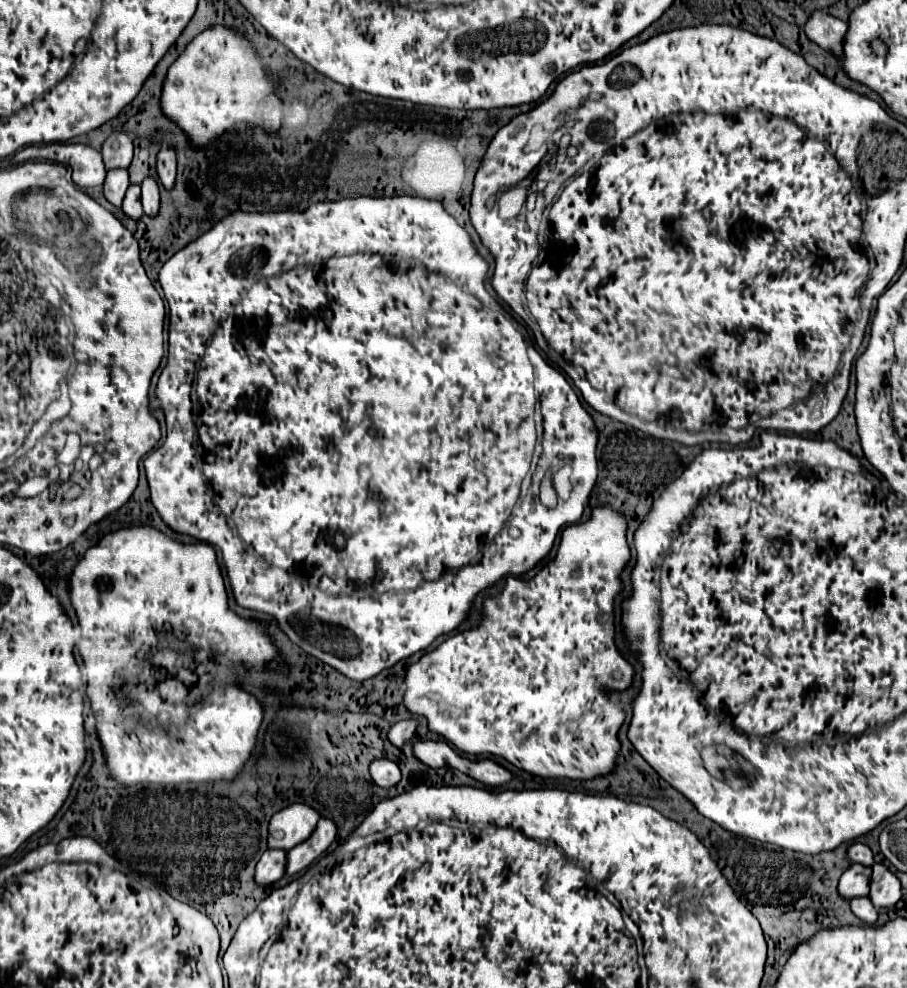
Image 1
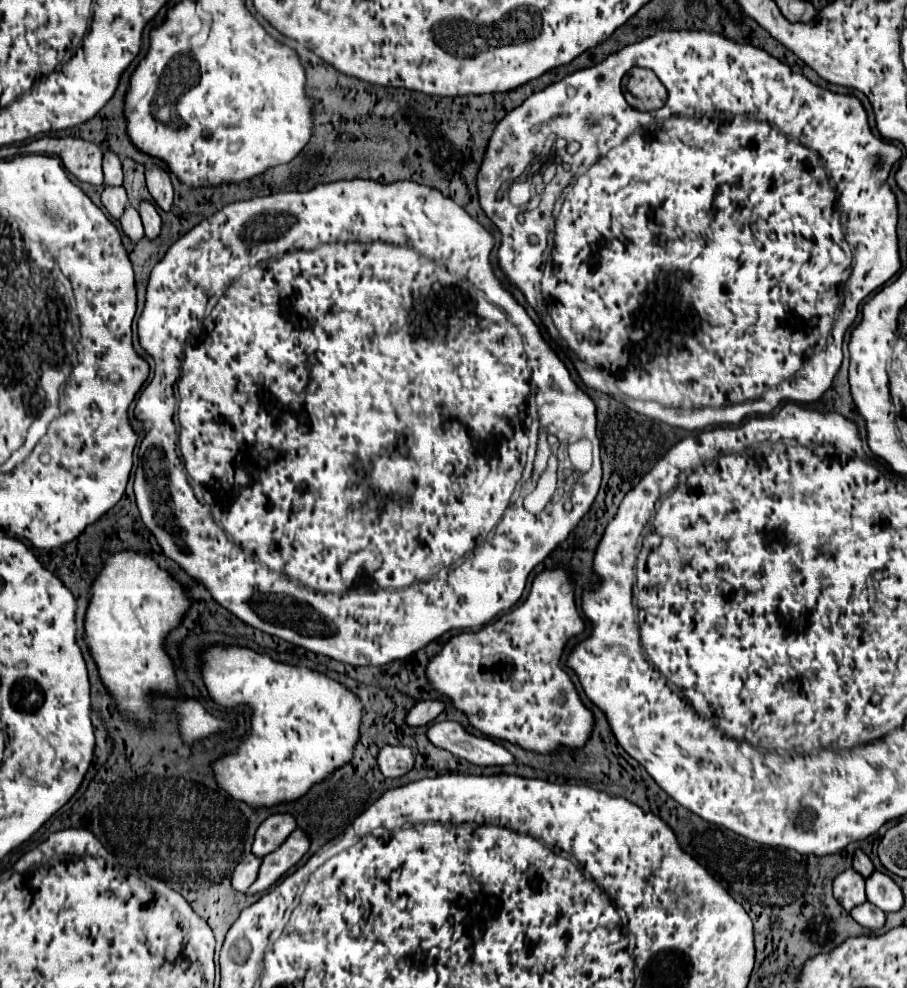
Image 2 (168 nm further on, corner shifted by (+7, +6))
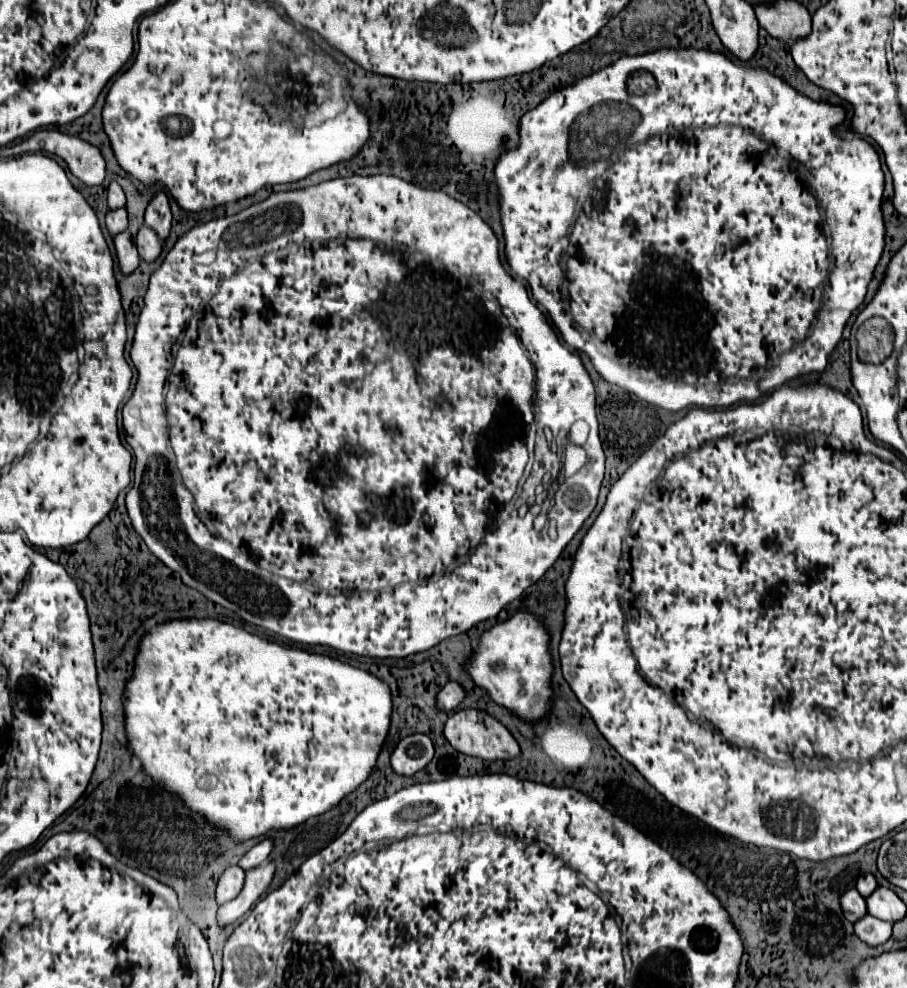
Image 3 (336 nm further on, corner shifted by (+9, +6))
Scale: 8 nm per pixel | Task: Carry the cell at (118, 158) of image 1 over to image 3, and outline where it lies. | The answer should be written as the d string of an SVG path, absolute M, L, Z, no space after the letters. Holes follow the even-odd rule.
M112 182L108 186L108 208L110 210L118 210L118 208L124 208L124 204L126 204L126 196L124 196L122 188Z

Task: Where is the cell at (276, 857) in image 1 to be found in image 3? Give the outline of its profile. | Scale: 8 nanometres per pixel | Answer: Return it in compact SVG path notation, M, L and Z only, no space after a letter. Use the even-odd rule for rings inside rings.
M230 866L224 870L224 874L218 880L218 888L216 888L216 902L218 906L224 902L234 900L240 890L244 886L244 872L240 866Z

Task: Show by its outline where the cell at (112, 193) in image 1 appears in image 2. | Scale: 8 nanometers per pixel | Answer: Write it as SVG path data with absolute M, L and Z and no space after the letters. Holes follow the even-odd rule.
M104 186L102 204L114 218L122 216L126 202L128 202L128 198L126 198L126 190L122 186Z

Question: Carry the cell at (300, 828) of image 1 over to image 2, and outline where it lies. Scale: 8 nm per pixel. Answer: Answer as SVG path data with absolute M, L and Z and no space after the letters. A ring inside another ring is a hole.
M276 812L268 816L256 830L252 852L256 856L266 856L276 850L292 832L296 830L296 818L290 812Z

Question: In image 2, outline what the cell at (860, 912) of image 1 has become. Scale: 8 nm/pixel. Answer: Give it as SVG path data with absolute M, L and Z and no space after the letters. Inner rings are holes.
M872 902L858 904L856 908L850 910L850 914L852 914L852 918L854 918L858 924L862 924L862 926L866 926L866 928L870 928L870 930L882 928L882 924L884 924L884 920L886 920L886 914L884 914L880 908L876 908Z

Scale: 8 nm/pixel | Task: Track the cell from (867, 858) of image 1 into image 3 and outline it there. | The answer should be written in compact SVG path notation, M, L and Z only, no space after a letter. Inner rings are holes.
M864 874L864 876L860 876L860 880L856 882L856 890L858 890L864 898L868 898L876 888L878 888L878 884L876 884L876 880L874 880L872 874Z

